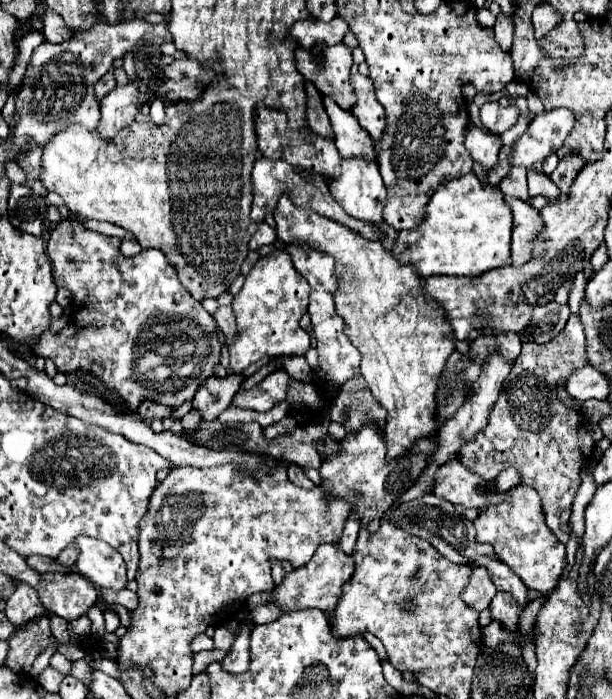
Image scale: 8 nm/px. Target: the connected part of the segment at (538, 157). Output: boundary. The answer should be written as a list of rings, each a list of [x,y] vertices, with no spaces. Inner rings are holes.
[[[553,109],[541,115],[535,115],[523,137],[511,145],[511,165],[533,167],[535,163],[553,155],[573,129],[573,117],[567,109]]]

